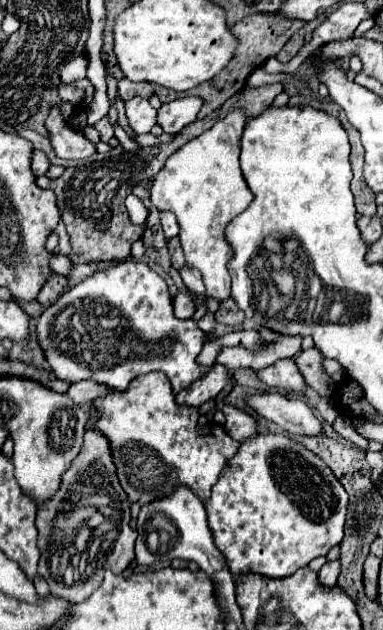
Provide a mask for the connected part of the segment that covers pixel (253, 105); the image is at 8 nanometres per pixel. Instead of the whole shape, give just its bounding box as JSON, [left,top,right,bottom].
[37,83,283,265]

